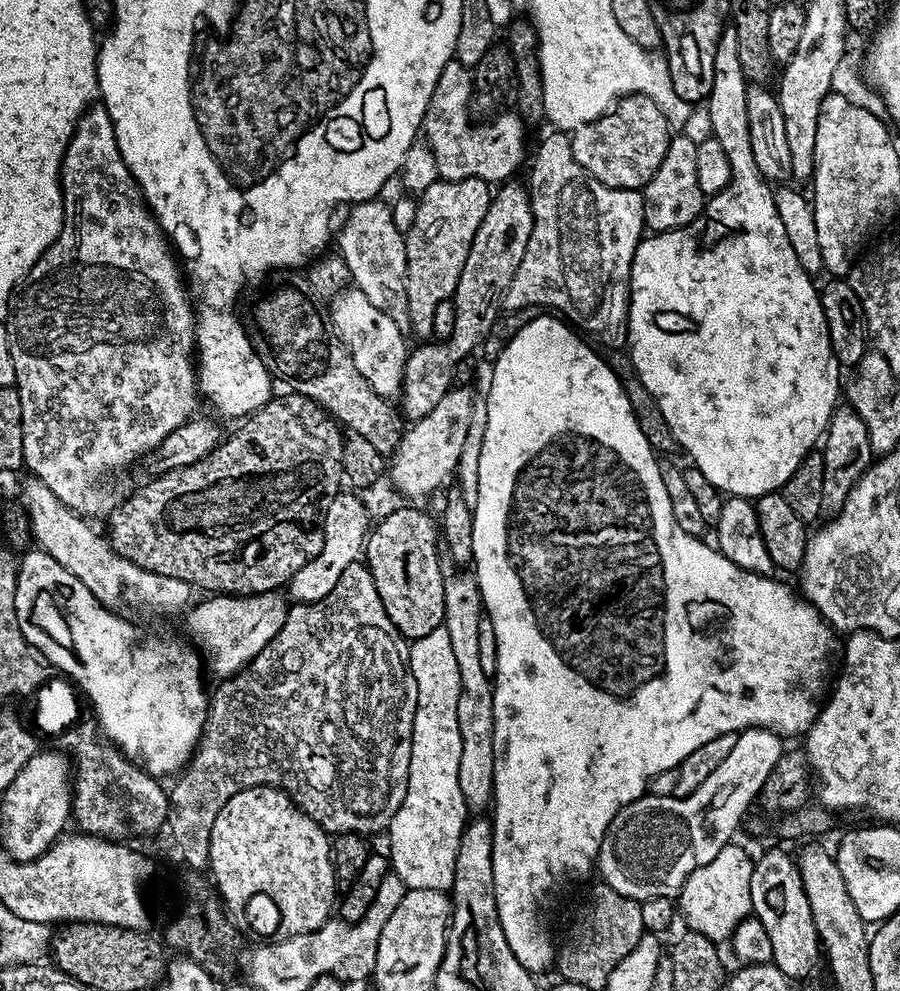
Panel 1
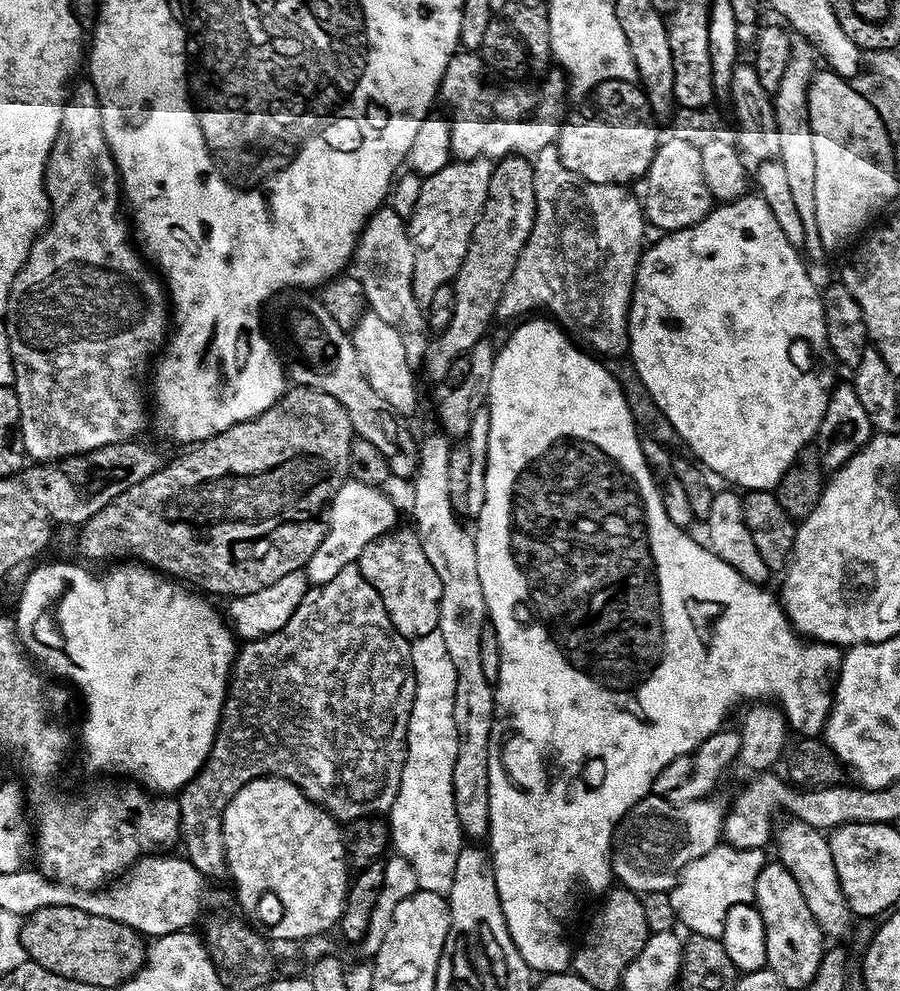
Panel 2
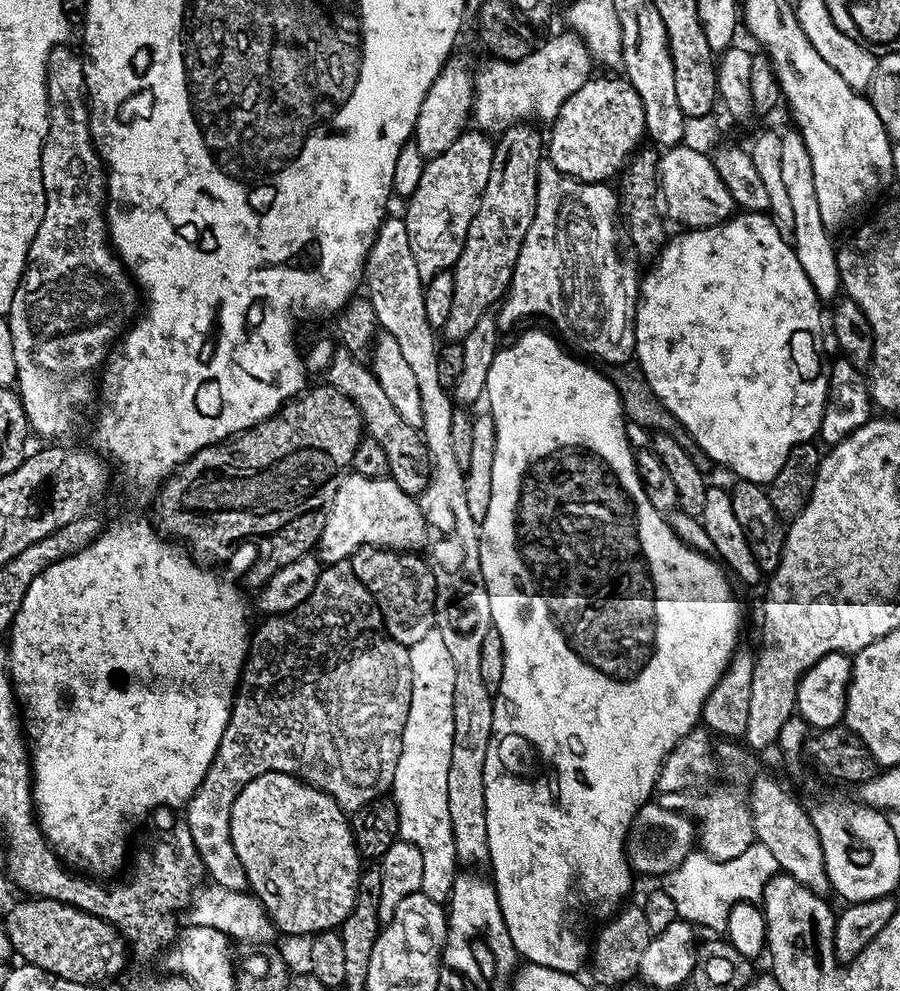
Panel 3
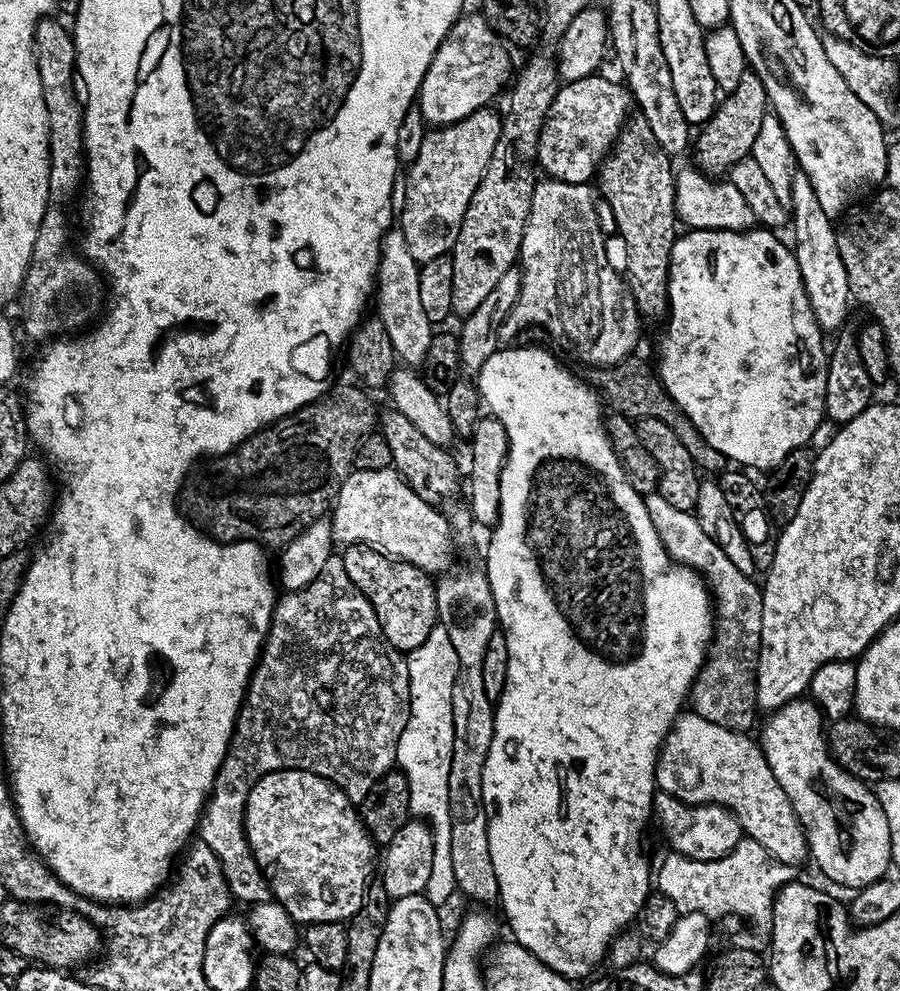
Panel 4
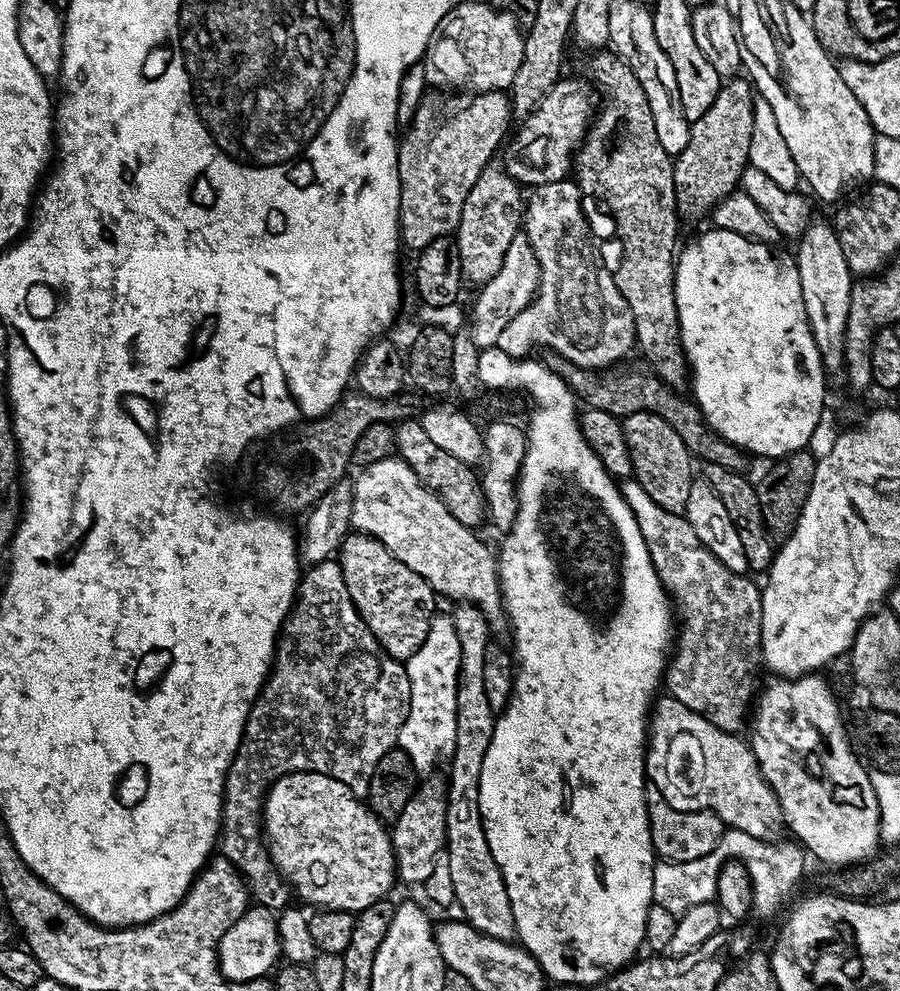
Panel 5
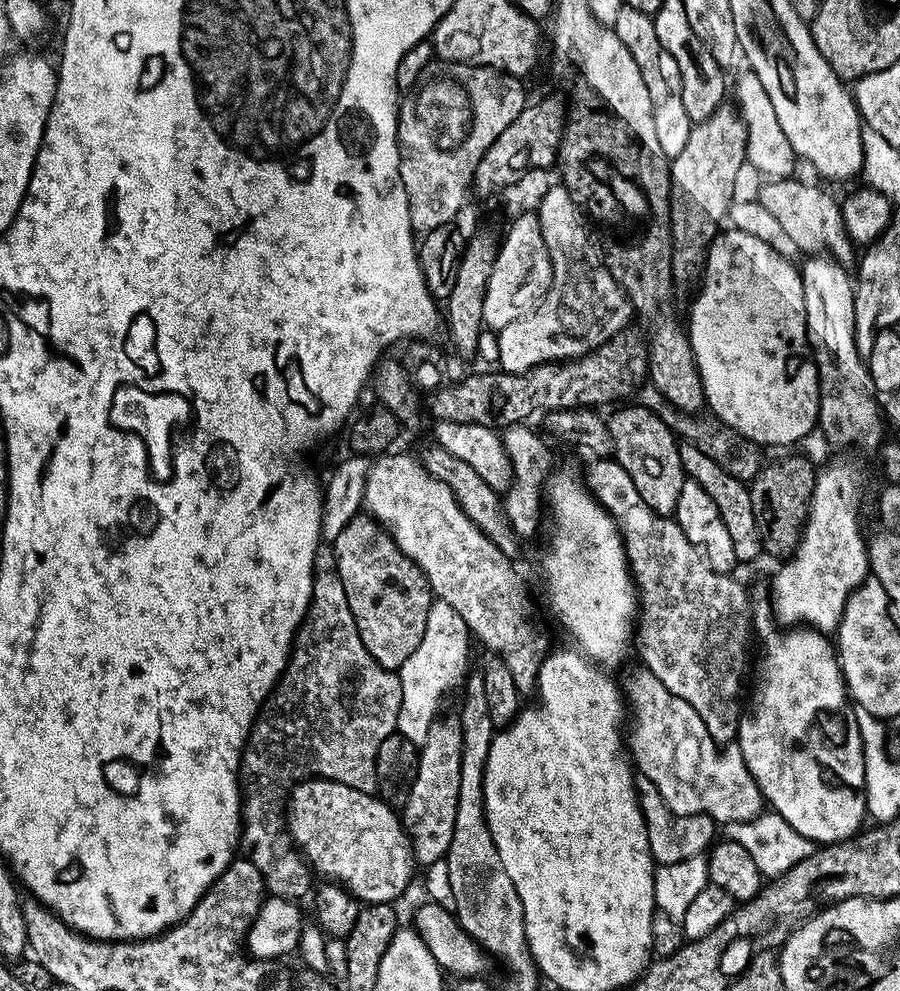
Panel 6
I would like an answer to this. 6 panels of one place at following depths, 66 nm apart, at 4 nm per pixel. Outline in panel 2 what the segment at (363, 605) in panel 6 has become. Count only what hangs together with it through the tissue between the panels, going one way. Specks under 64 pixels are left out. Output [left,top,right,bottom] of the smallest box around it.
[358,531,442,638]

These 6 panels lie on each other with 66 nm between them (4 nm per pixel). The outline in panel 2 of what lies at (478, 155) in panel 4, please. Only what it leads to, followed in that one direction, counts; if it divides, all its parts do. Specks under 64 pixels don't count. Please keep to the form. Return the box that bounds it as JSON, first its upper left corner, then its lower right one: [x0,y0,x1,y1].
[406,158,493,306]

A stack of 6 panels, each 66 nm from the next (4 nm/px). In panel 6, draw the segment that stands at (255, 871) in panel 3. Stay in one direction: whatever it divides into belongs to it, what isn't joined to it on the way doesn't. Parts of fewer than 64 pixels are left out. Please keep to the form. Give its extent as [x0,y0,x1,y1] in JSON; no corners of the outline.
[286,784,417,905]

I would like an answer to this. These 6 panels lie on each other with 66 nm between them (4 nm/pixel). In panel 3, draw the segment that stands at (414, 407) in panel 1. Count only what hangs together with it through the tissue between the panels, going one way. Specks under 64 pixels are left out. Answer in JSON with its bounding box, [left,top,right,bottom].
[442,122,542,341]

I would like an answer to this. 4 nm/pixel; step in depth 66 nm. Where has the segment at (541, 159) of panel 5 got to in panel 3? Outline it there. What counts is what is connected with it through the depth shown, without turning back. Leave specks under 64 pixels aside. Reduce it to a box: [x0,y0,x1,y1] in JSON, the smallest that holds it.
[546,76,646,184]

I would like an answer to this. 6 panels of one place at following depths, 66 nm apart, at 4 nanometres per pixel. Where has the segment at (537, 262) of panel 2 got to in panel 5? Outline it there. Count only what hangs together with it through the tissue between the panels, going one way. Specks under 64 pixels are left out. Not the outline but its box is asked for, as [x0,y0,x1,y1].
[495,178,636,366]

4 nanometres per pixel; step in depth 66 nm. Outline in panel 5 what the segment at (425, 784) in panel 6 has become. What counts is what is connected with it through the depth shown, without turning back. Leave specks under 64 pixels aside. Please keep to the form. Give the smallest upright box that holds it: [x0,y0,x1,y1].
[390,784,448,886]

